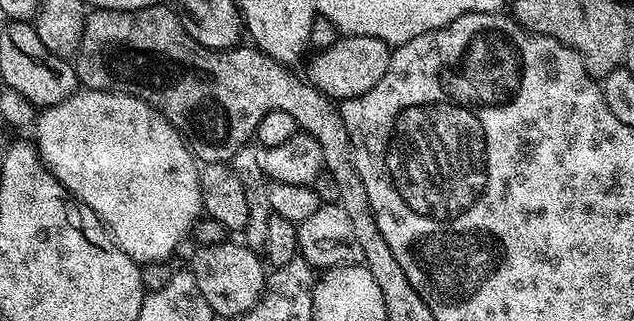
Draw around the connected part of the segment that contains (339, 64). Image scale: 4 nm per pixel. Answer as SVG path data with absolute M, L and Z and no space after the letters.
M368 35L342 36L329 48L314 54L306 78L332 100L341 102L360 97L372 90L387 72L391 51L391 45L380 38L371 38Z

